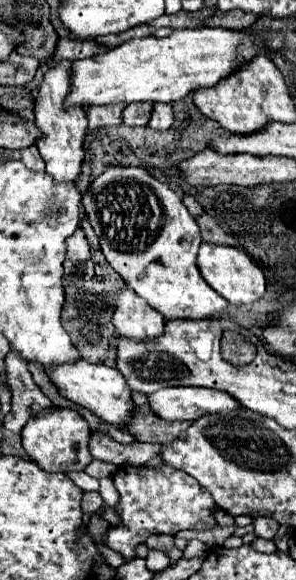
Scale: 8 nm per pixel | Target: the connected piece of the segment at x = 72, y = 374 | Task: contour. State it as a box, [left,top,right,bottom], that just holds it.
[49,359,133,429]

